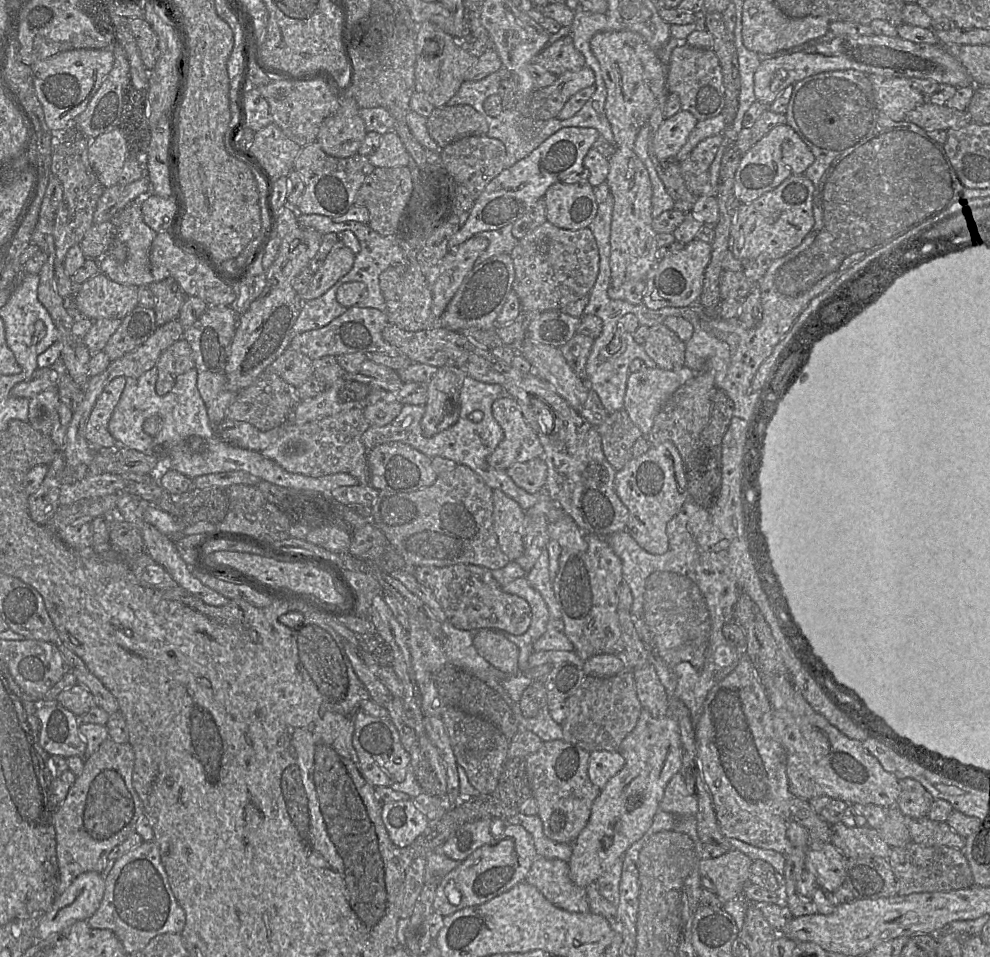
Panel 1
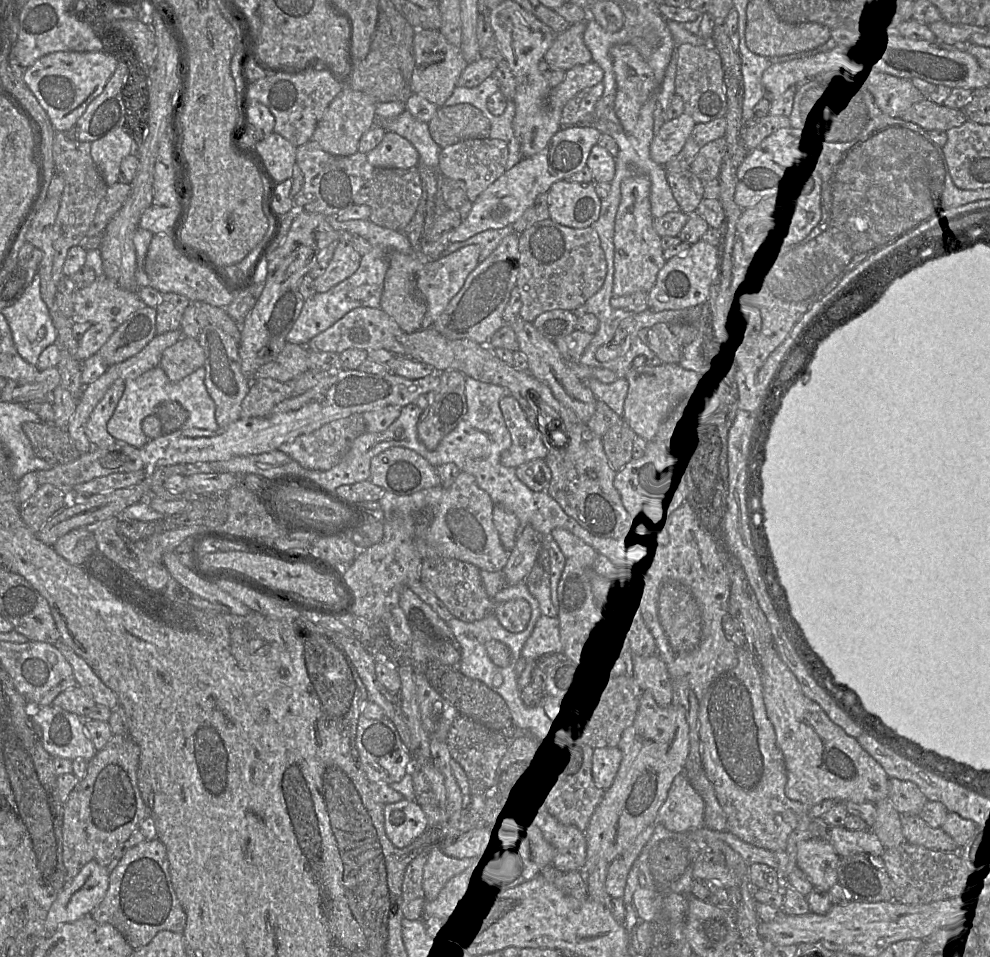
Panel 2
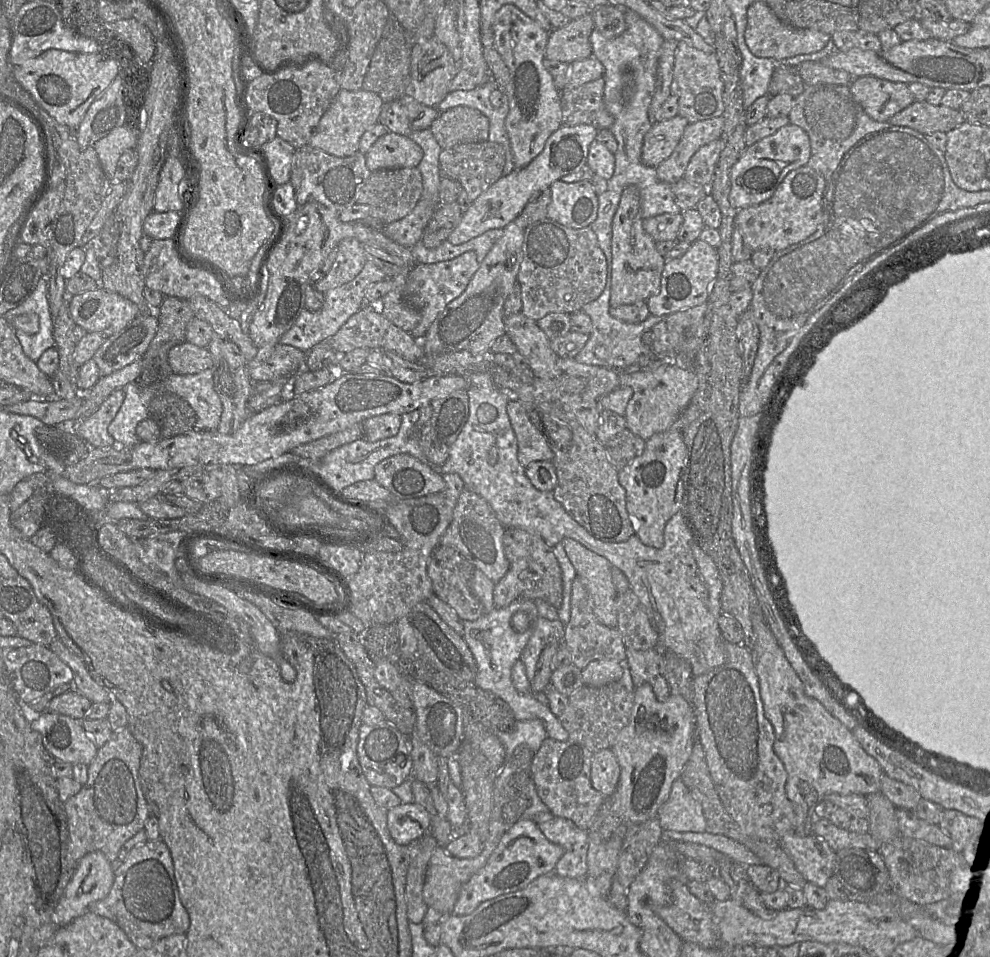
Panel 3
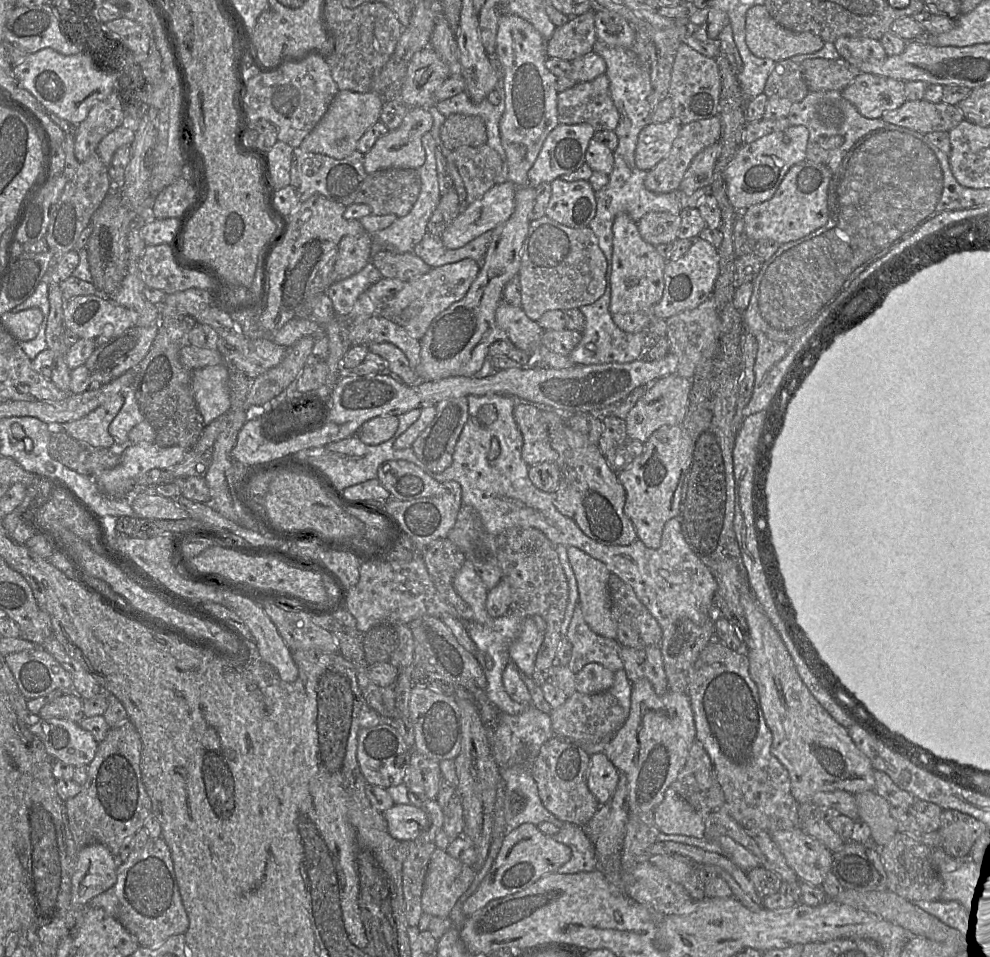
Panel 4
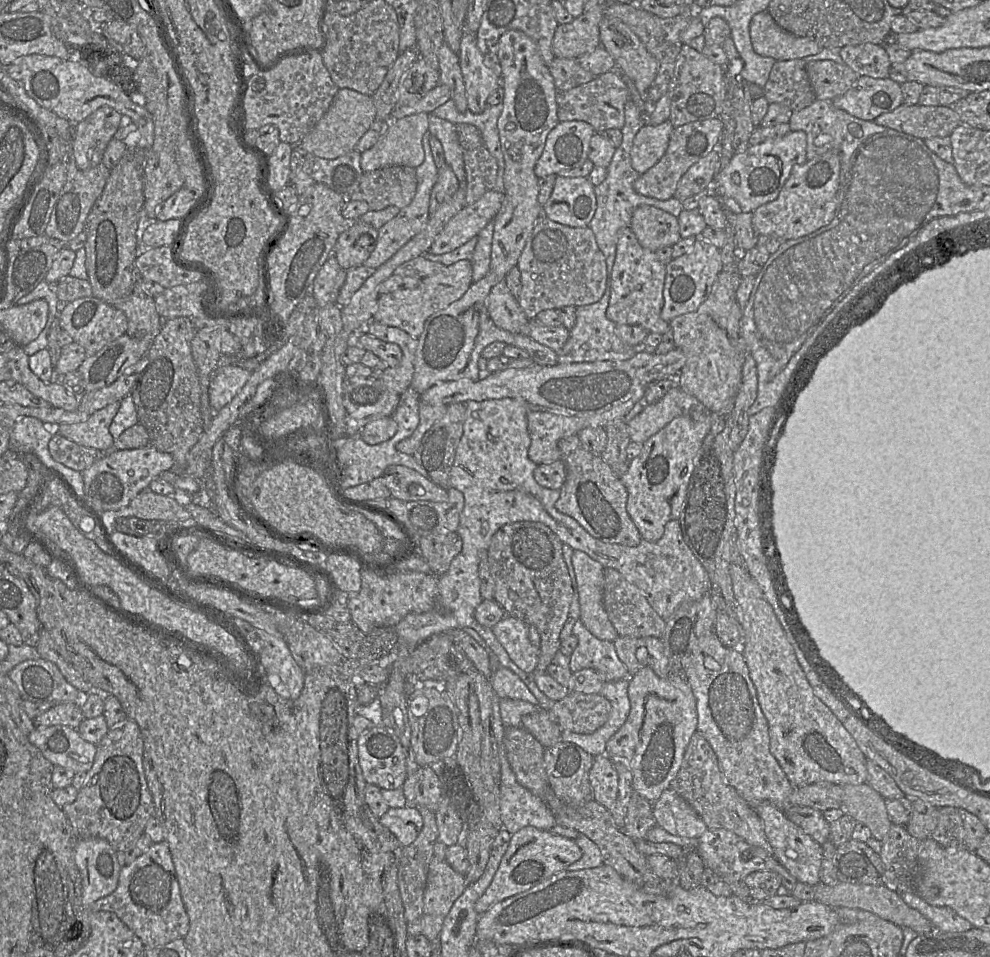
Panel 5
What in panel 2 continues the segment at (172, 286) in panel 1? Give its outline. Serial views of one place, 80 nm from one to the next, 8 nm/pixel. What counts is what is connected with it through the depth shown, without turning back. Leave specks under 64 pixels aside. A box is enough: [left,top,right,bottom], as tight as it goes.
[156,292,192,334]

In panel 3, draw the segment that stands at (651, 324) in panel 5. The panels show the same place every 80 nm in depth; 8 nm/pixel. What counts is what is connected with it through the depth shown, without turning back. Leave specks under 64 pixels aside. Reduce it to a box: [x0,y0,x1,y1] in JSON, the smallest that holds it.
[610,187,665,307]

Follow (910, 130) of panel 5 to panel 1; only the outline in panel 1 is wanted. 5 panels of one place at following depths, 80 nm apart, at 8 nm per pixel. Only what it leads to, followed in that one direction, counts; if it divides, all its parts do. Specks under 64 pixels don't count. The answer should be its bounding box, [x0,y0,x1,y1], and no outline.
[905,100,972,131]

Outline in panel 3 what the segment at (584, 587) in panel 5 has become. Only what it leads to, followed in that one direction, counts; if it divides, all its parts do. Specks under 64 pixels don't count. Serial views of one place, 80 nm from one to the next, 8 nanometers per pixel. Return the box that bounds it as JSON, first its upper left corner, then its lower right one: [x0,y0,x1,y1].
[561,538,617,628]

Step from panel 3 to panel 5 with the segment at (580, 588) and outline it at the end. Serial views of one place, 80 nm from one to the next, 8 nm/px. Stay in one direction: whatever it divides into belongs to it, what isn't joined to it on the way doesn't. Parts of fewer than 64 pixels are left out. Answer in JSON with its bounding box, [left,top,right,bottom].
[569,619,629,682]

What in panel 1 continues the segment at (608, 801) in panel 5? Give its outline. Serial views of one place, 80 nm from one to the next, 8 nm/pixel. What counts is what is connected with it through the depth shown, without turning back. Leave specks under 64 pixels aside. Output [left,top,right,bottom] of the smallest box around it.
[588,751,625,789]

